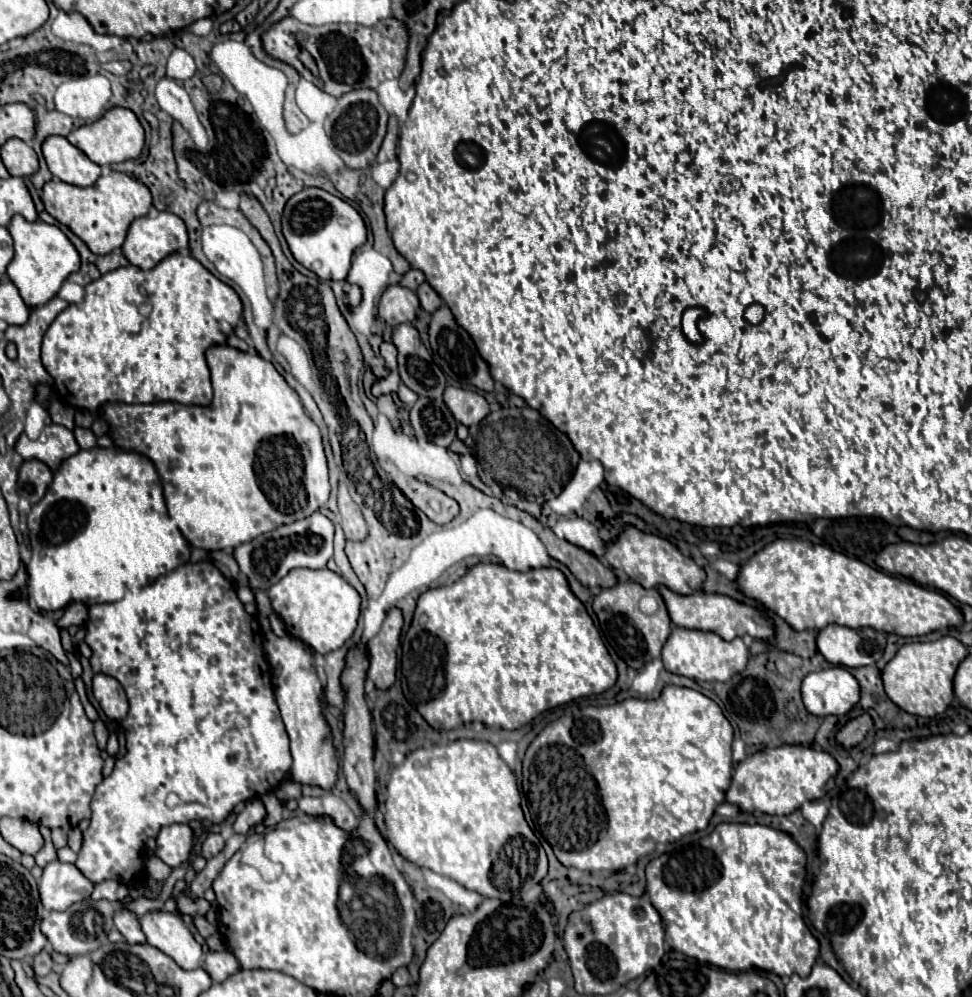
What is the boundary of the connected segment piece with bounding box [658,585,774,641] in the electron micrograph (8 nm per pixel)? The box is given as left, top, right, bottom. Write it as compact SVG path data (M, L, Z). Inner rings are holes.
M660 585L658 589L660 589L660 595L668 607L670 619L676 627L712 631L712 633L718 633L722 639L728 639L728 641L734 637L742 637L742 635L752 635L754 639L762 639L762 641L770 641L774 637L774 627L772 627L772 621L768 617L764 617L754 607L742 605L742 603L738 603L726 595L718 595L718 593L680 595L680 593L674 593L672 589L666 589L664 585Z

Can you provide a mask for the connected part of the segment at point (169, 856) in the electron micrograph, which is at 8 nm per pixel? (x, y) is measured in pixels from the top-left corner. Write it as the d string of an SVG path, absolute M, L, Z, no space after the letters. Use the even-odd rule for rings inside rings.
M166 825L156 837L156 855L170 867L178 867L190 857L192 829L188 825Z

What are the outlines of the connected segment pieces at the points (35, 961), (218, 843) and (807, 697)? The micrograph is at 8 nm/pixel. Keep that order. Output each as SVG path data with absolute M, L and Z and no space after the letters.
M46 951L34 955L32 961L30 961L30 965L32 965L32 969L34 969L34 973L36 973L38 977L48 975L48 973L52 971L52 959L50 959L50 955L48 955Z
M208 833L206 839L204 839L204 843L202 843L202 857L204 857L204 859L214 857L216 853L222 851L222 847L224 847L222 835L218 835L218 833Z
M828 667L804 677L802 699L808 713L844 715L860 701L860 685L848 669Z

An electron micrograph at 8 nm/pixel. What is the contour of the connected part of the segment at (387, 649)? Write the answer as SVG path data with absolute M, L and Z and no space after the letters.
M390 609L380 633L364 645L368 653L370 667L366 671L366 677L374 681L376 689L388 689L394 683L396 673L396 649L398 639L402 631L402 613L400 609Z

